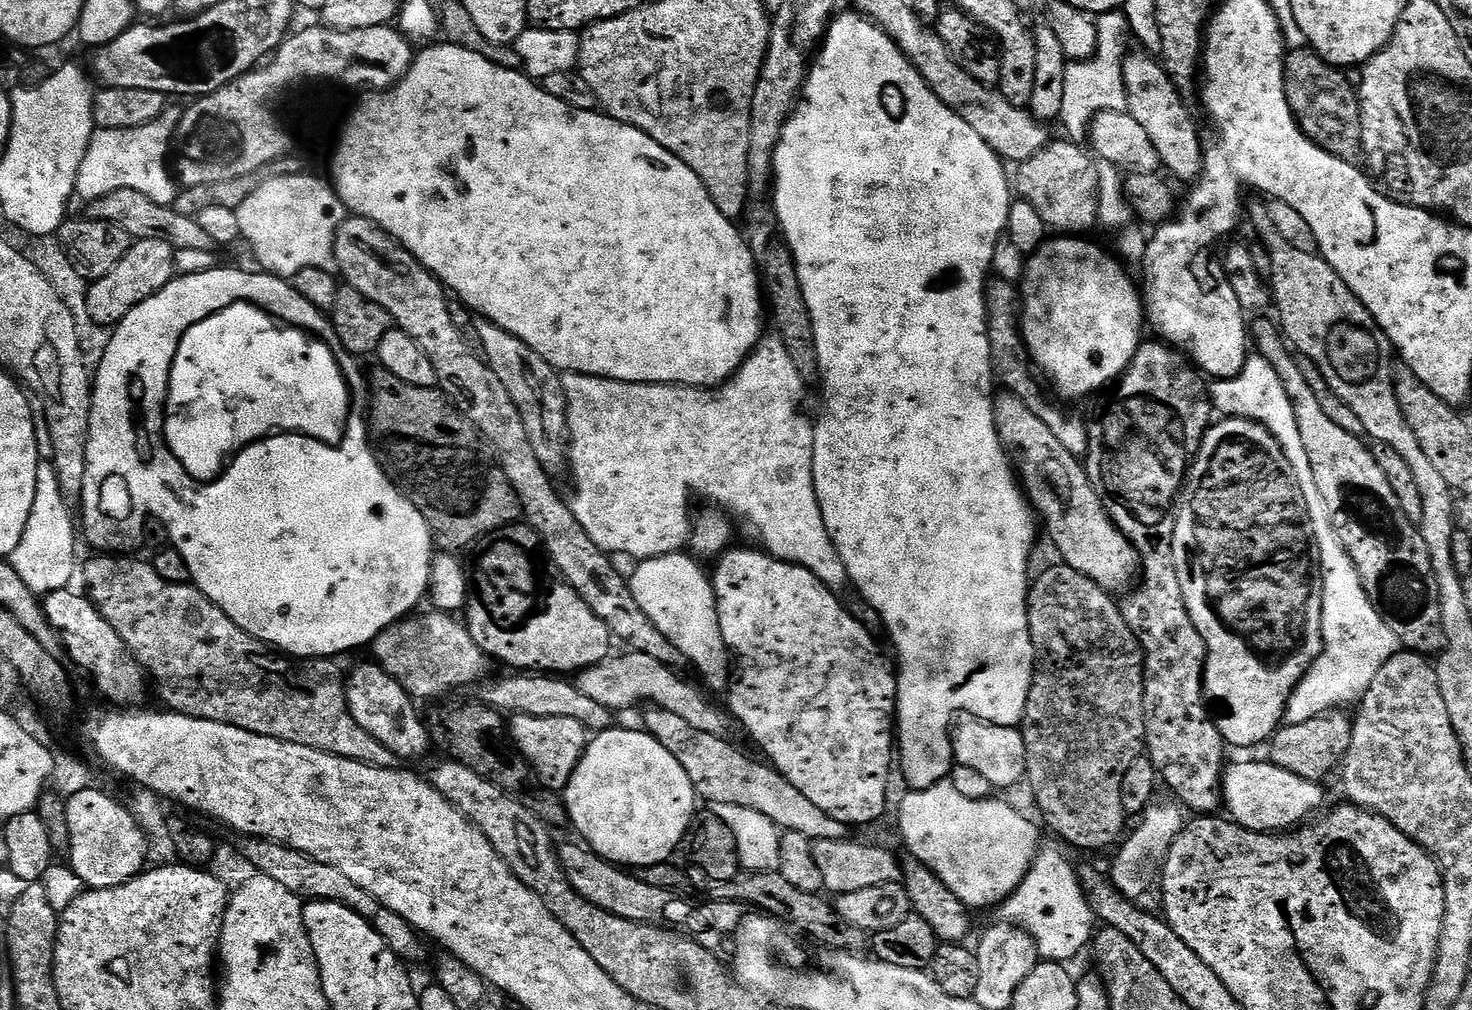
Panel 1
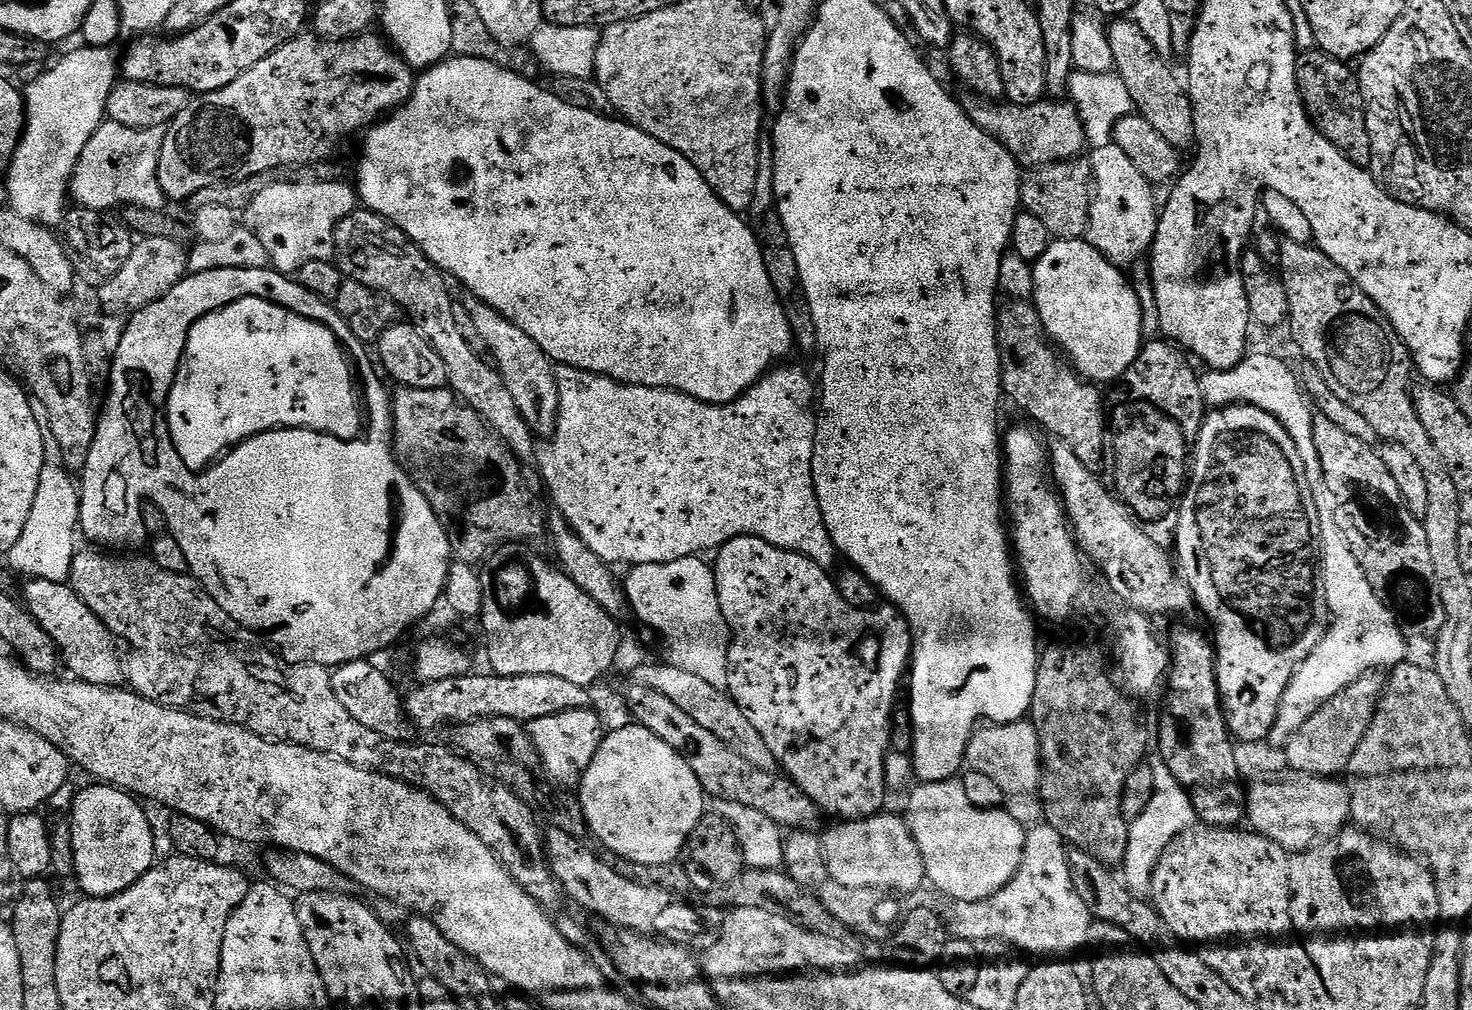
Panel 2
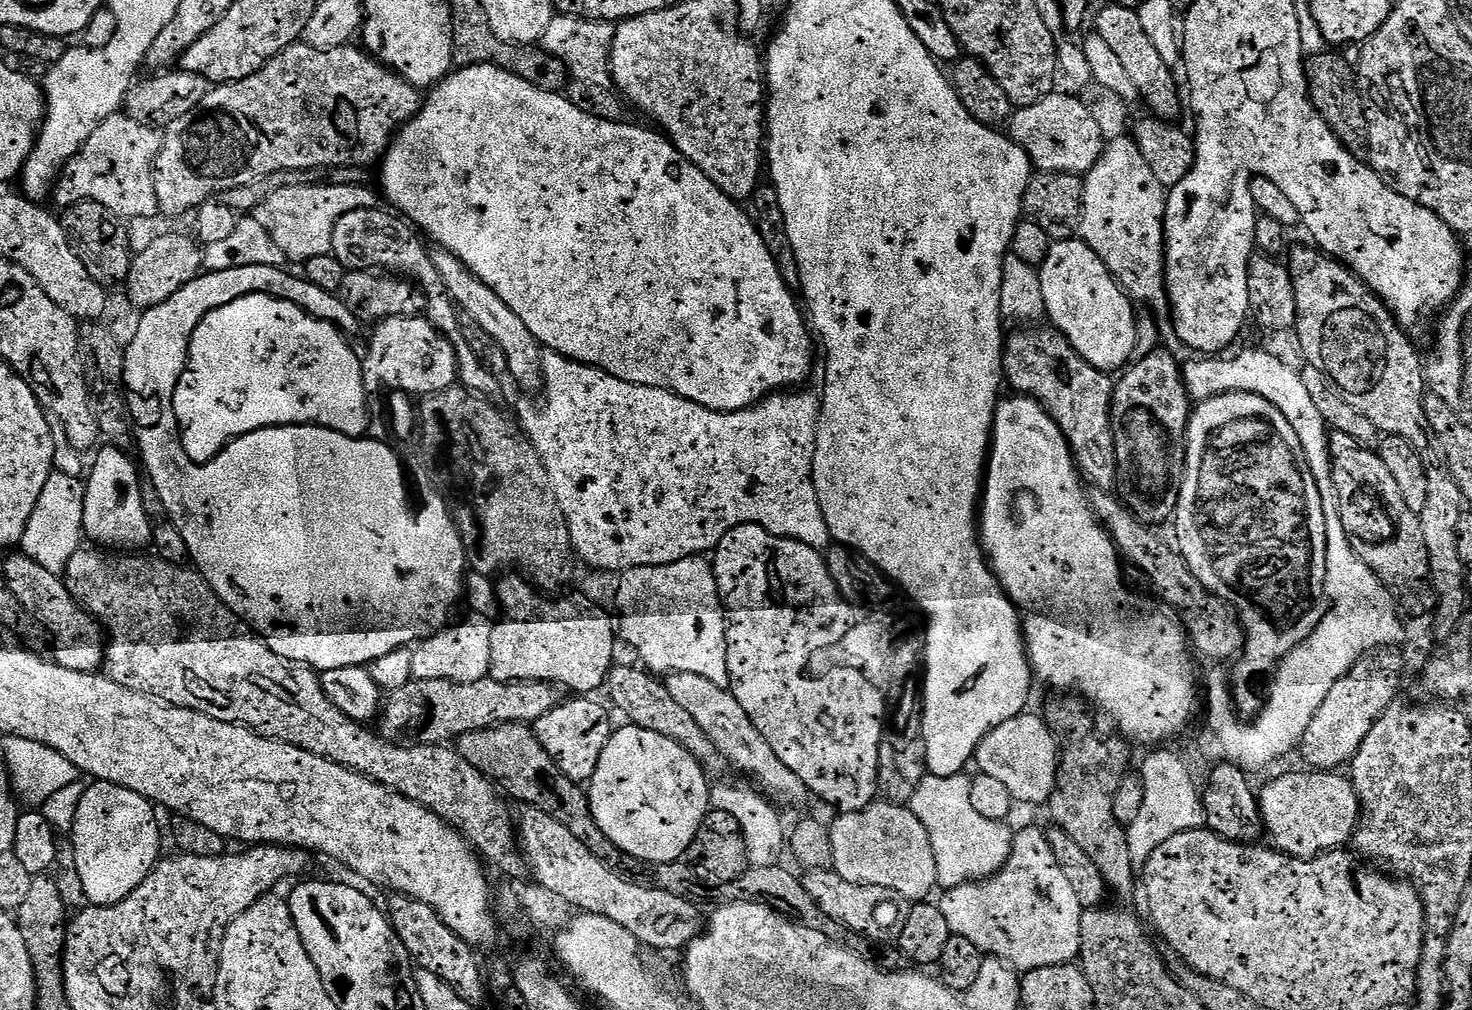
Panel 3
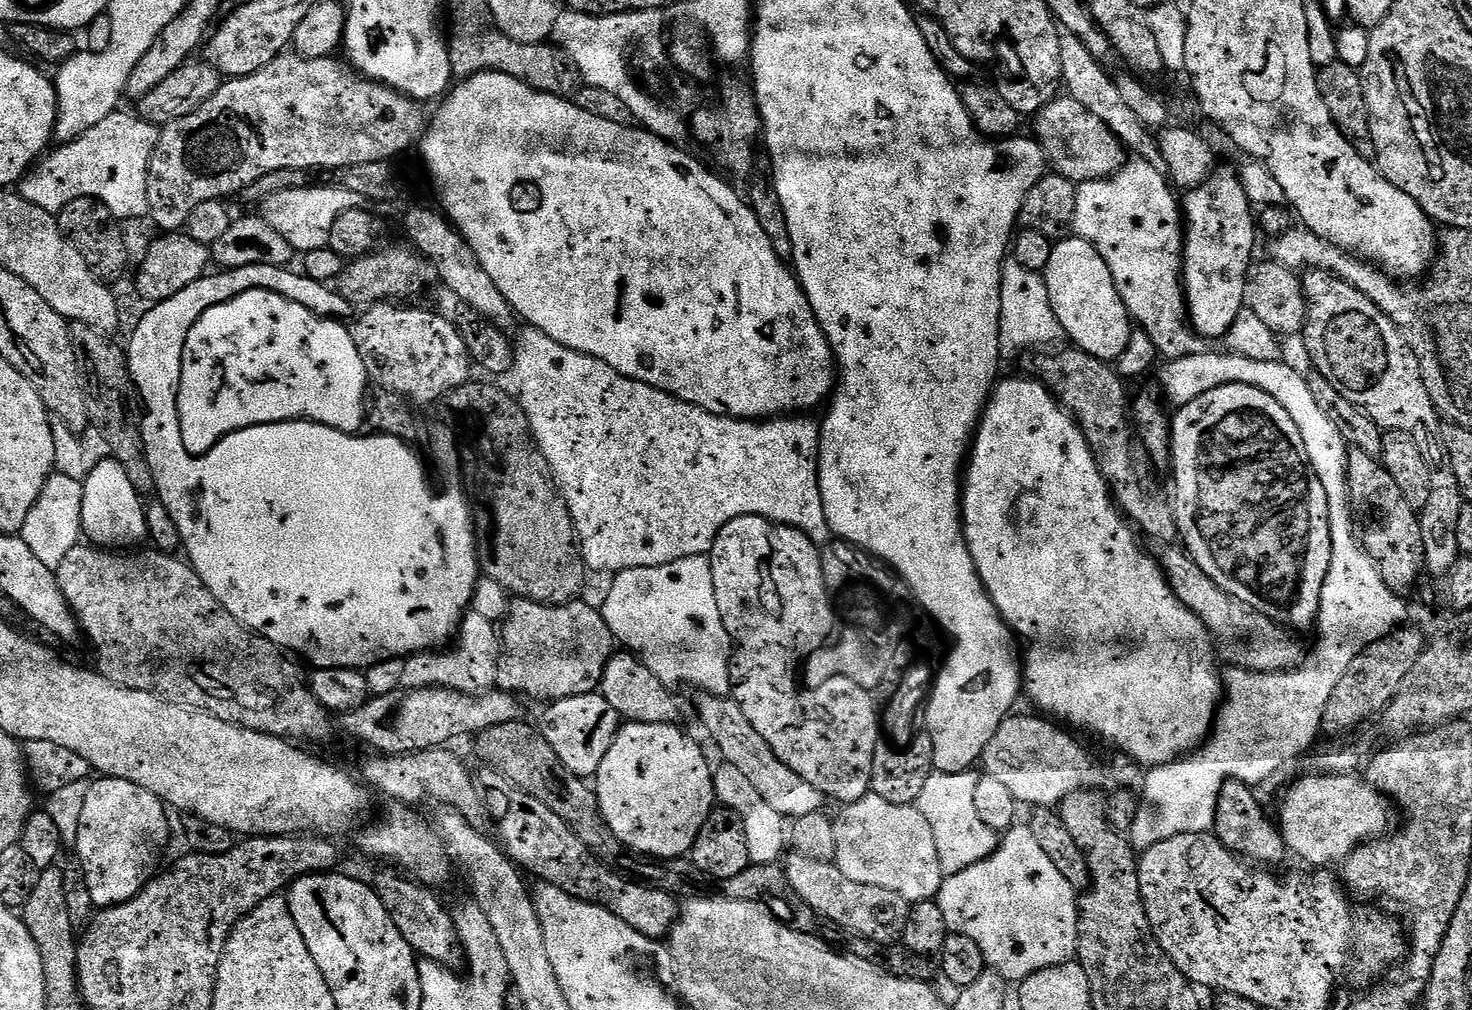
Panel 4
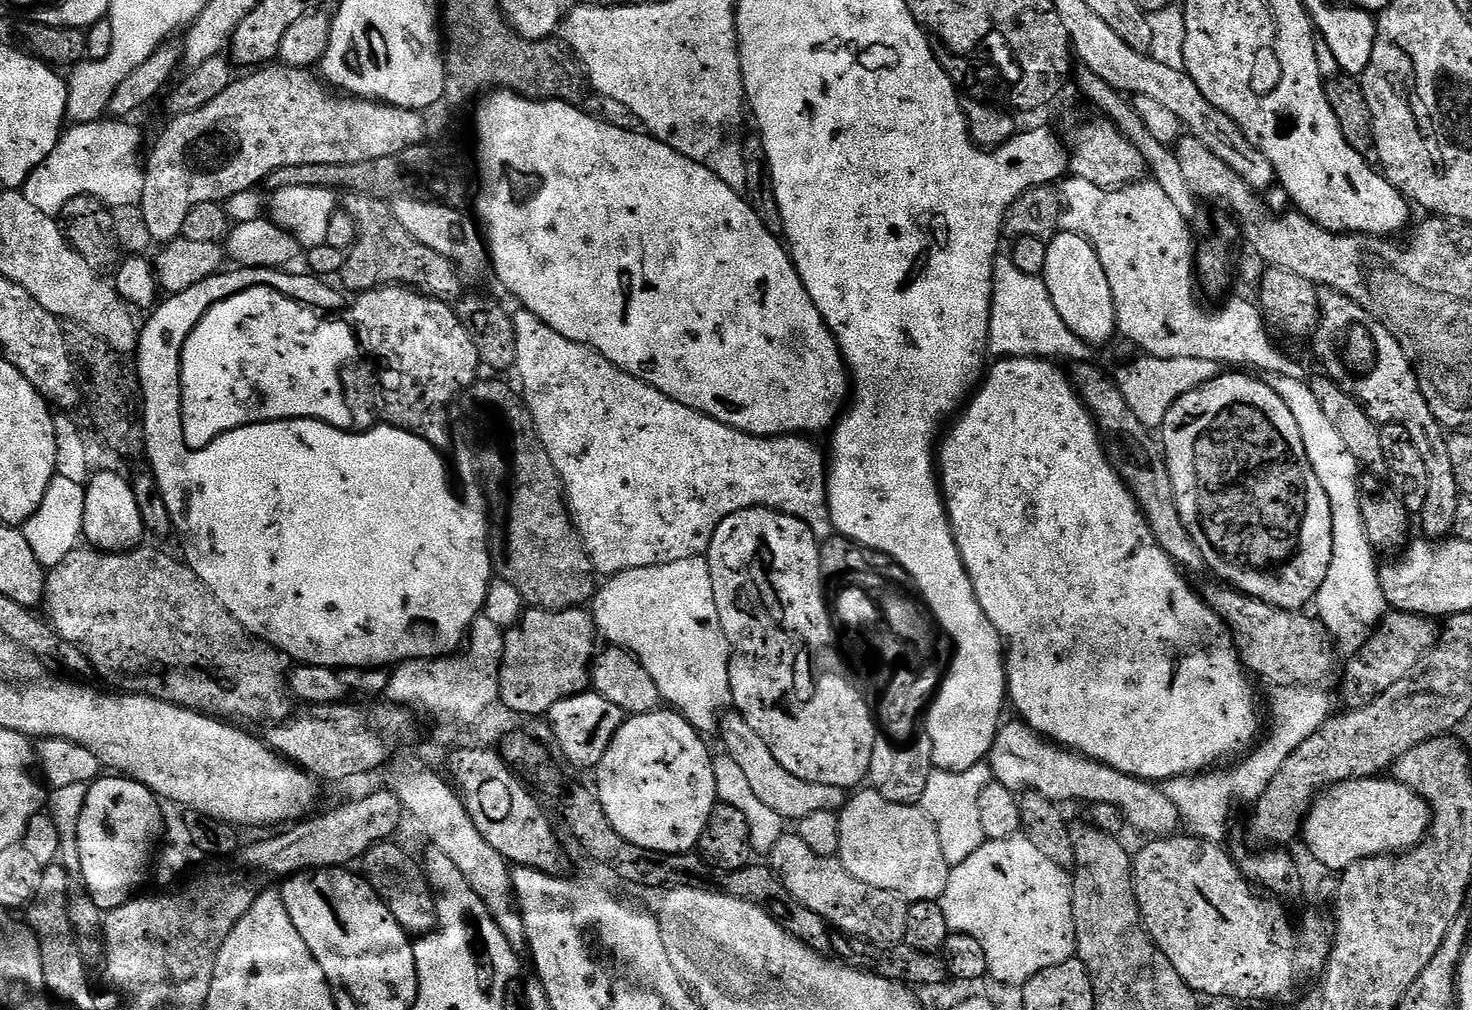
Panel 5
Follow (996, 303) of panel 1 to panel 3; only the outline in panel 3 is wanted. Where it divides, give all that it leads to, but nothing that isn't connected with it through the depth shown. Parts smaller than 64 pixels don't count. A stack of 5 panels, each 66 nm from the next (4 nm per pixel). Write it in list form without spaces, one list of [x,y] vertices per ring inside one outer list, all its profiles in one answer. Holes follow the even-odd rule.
[[[1024,326],[1004,341],[1004,378],[1013,393],[1036,400],[1062,430],[1083,479],[1097,489],[1111,489],[1120,479],[1112,433],[1114,380],[1098,370],[1070,346],[1051,326]]]

